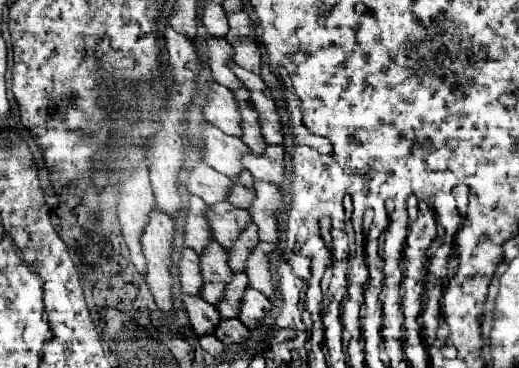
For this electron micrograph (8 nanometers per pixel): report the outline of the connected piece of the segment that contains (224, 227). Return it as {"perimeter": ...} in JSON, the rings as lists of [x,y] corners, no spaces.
{"perimeter":[[[228,200],[210,206],[206,218],[214,240],[218,240],[224,248],[230,248],[240,230],[250,222],[250,214],[242,208],[232,206]]]}

